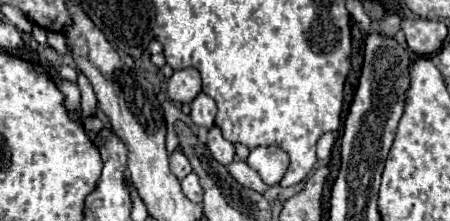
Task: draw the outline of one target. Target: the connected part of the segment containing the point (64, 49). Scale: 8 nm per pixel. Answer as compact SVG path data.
M48 30L48 32L46 32L46 38L48 38L48 44L50 44L50 47L53 48L58 54L65 55L68 53L68 47L64 34Z

